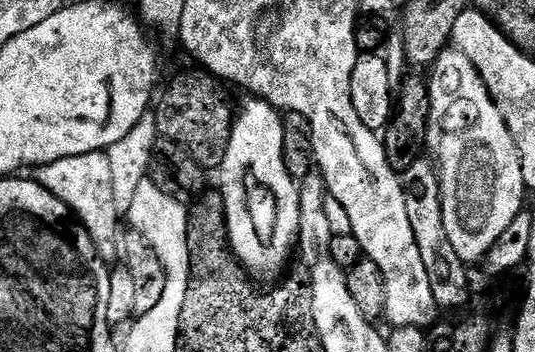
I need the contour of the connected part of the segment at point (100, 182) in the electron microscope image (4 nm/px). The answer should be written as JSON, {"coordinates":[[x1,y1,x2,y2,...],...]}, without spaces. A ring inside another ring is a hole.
{"coordinates":[[93,152,72,158,60,158,37,169,36,179,41,188,46,188,55,198,66,204,76,217,77,223,92,238,98,255,107,261,117,261,120,215,113,208,112,179,107,153]]}

